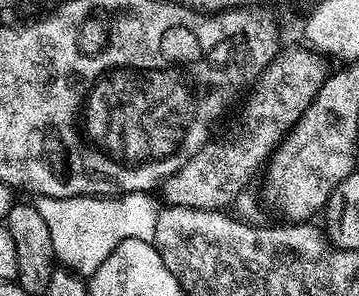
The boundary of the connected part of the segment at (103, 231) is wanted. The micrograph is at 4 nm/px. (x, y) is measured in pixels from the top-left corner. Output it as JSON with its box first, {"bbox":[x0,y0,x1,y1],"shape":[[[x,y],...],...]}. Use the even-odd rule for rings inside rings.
{"bbox":[45,192,160,270],"shape":[[[129,192],[113,197],[72,196],[54,200],[54,216],[45,215],[45,222],[51,234],[55,259],[72,270],[95,270],[124,239],[153,243],[160,208],[151,198],[149,193]]]}

